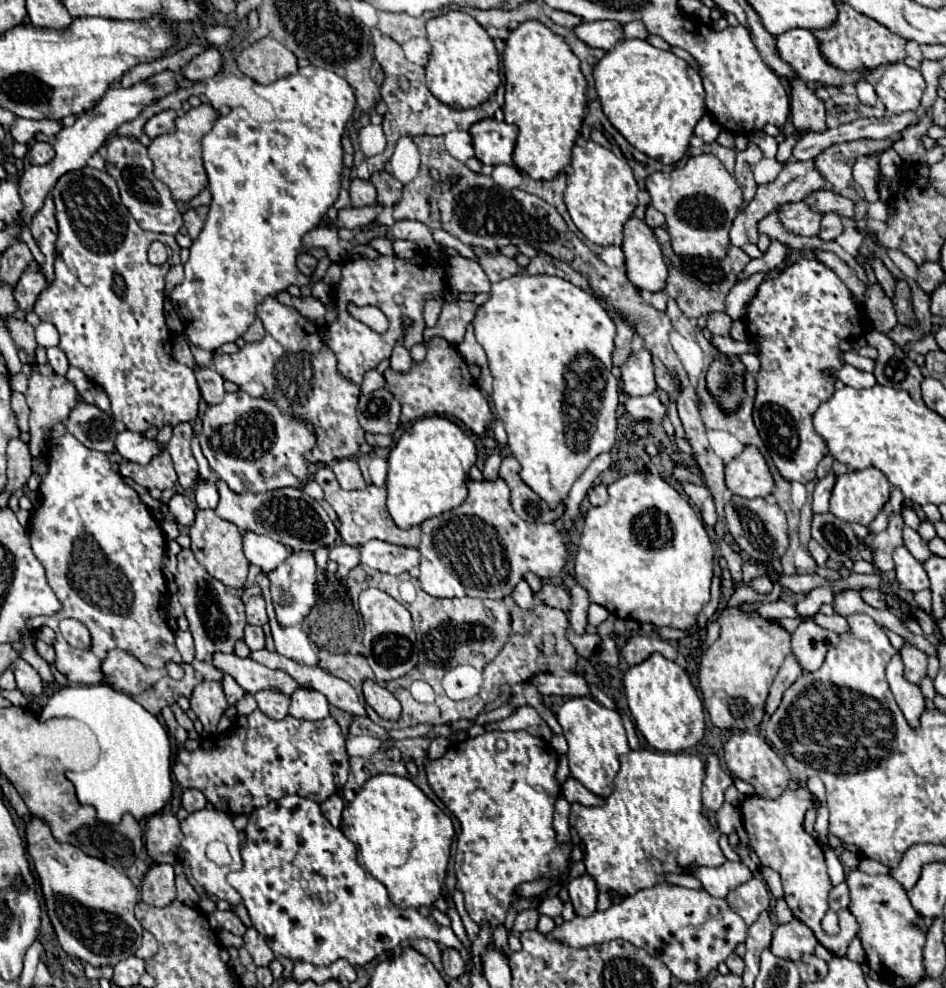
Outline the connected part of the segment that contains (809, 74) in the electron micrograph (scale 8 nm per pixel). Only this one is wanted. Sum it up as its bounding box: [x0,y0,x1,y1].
[776,29,866,87]

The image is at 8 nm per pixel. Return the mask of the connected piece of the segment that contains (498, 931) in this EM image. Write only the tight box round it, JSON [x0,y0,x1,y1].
[492,925,508,955]

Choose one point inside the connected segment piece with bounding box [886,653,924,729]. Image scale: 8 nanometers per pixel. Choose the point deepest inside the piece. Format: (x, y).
(909, 697)

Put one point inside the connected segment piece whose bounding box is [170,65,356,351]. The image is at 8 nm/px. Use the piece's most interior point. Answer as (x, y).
(271, 183)

